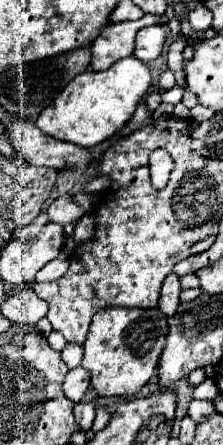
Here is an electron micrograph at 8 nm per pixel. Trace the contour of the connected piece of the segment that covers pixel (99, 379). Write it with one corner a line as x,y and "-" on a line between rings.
108,307
92,319
84,341
82,367
92,377
92,389
98,397
136,395
152,377
166,339
166,317
158,309

